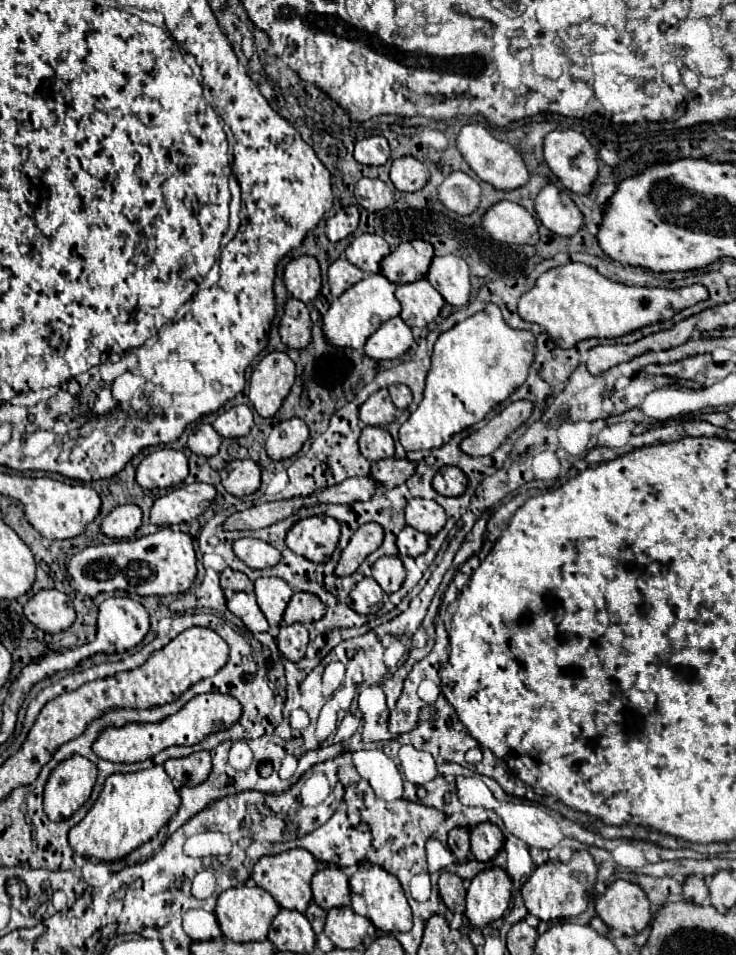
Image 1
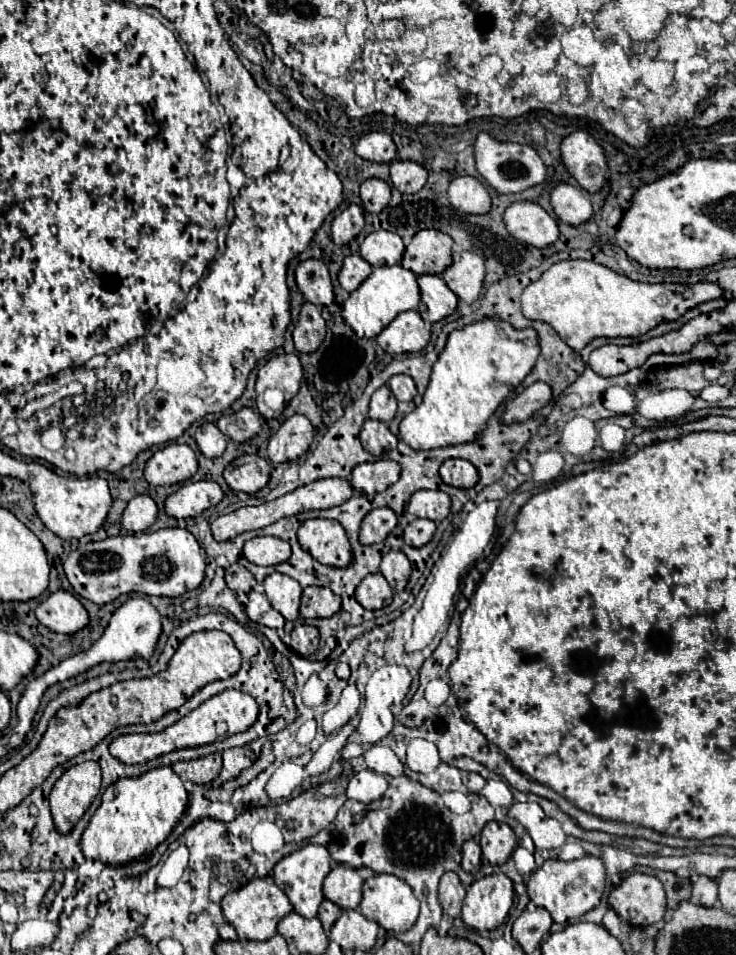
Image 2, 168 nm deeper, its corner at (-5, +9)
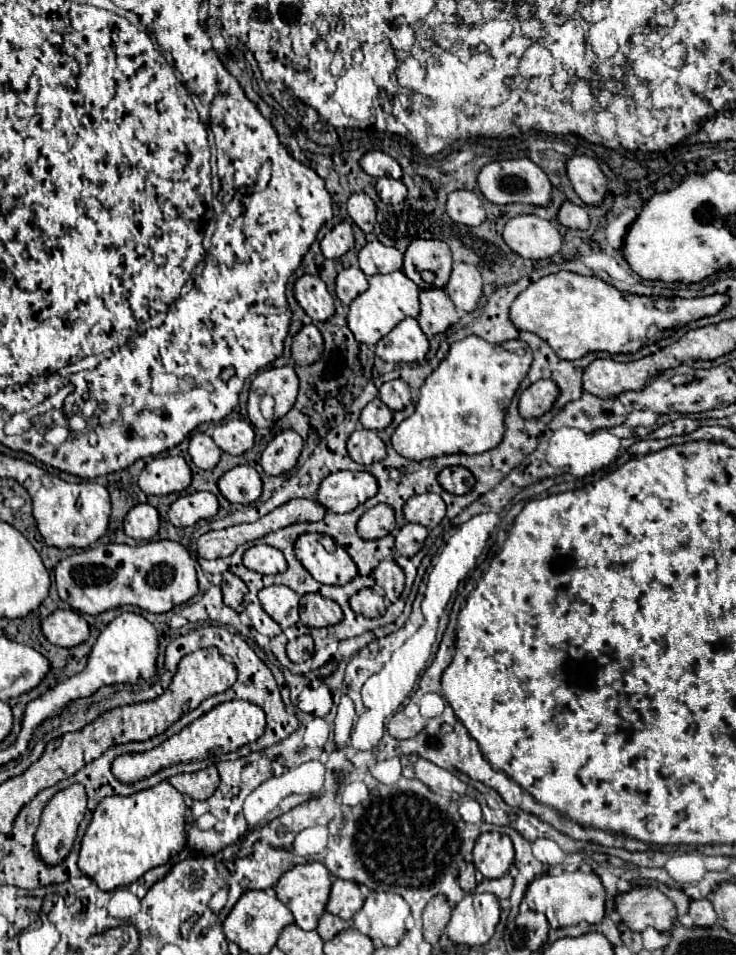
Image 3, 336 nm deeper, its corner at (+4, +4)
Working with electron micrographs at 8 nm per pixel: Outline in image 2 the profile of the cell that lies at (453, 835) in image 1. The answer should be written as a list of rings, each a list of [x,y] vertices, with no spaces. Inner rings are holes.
[[[475,840],[465,842],[461,868],[463,868],[467,874],[477,874],[477,872],[479,872],[479,868],[481,868],[481,848],[479,848],[479,844],[477,844]]]

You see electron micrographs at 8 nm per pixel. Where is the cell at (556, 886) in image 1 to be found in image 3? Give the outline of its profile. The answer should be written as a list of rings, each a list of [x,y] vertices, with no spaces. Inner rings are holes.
[[[574,871],[574,873],[560,873],[560,875],[538,875],[526,889],[524,901],[528,903],[528,907],[532,911],[544,913],[550,927],[558,929],[558,927],[566,927],[566,925],[578,925],[582,921],[588,923],[598,923],[604,917],[604,887],[602,881],[596,873],[582,873],[582,871]]]

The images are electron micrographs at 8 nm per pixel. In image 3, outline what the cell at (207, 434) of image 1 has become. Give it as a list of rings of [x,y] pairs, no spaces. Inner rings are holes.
[[[194,433],[192,435],[188,453],[190,453],[194,465],[200,467],[200,469],[214,469],[220,455],[222,455],[220,447],[216,447],[216,443],[204,433]]]

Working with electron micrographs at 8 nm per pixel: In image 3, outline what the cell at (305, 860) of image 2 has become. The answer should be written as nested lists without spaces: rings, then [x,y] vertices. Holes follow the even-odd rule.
[[[312,861],[312,863],[302,863],[302,865],[296,865],[292,869],[288,869],[274,885],[274,893],[276,897],[292,911],[294,919],[296,919],[296,925],[304,931],[310,931],[310,929],[316,929],[316,923],[318,923],[318,917],[324,913],[324,907],[326,907],[326,901],[328,901],[328,893],[330,893],[330,873],[328,869],[318,863],[318,861]]]

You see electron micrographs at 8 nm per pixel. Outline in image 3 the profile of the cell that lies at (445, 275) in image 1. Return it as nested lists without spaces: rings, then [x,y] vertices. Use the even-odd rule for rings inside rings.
[[[454,263],[450,281],[446,283],[444,291],[458,309],[472,311],[482,295],[482,277],[480,273],[474,273],[474,265]]]

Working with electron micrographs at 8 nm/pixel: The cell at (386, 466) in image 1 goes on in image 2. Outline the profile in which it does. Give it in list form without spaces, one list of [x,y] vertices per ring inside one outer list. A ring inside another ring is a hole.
[[[377,460],[357,464],[351,470],[349,484],[359,494],[375,494],[387,490],[391,484],[397,482],[401,466],[393,460]]]

